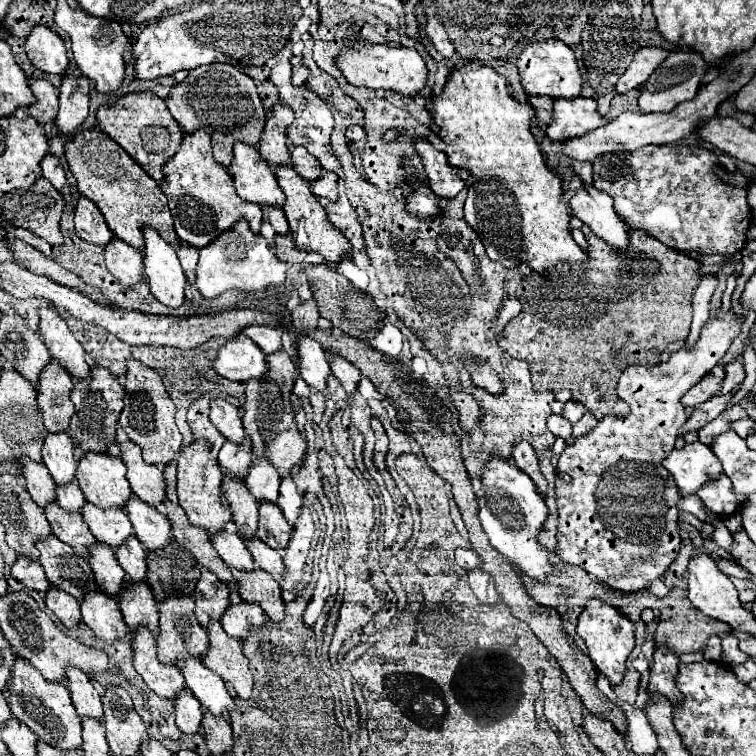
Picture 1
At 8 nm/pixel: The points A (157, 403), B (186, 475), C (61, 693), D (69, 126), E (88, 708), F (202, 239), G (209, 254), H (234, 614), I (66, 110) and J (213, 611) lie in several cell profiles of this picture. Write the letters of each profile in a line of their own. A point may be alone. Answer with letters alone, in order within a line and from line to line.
A
B
C
D I
E
F
G
H
J

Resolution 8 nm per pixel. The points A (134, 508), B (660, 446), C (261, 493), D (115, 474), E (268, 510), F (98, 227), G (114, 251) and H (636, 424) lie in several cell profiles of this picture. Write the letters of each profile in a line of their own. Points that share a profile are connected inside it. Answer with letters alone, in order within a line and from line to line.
A
B H
C
D
E
F
G

